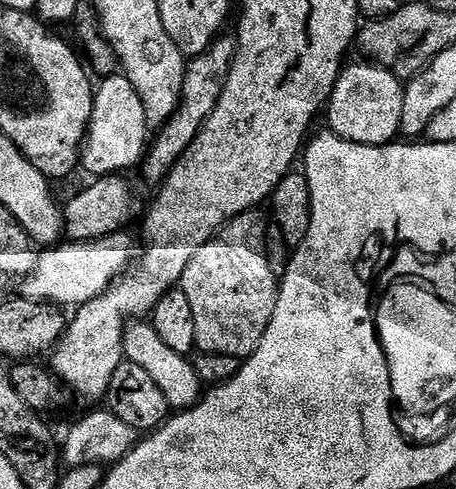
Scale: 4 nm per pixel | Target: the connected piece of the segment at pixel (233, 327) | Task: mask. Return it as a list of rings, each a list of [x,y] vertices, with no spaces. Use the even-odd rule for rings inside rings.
[[[256,210],[245,211],[225,224],[214,238],[205,242],[203,249],[199,249],[195,257],[191,257],[183,273],[179,289],[187,293],[187,302],[191,304],[195,316],[195,341],[198,352],[235,357],[244,361],[257,352],[271,325],[271,317],[275,317],[279,277],[271,273],[271,265],[265,256],[267,219],[257,214],[261,213]]]

